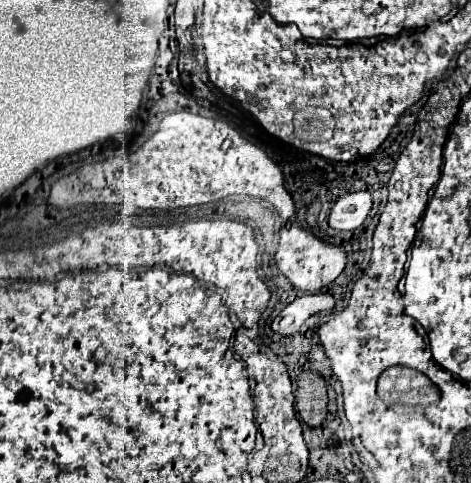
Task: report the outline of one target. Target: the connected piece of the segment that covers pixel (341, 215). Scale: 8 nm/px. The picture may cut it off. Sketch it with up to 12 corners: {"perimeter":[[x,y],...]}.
{"perimeter":[[346,193],[334,203],[328,225],[338,231],[364,223],[372,197]]}

